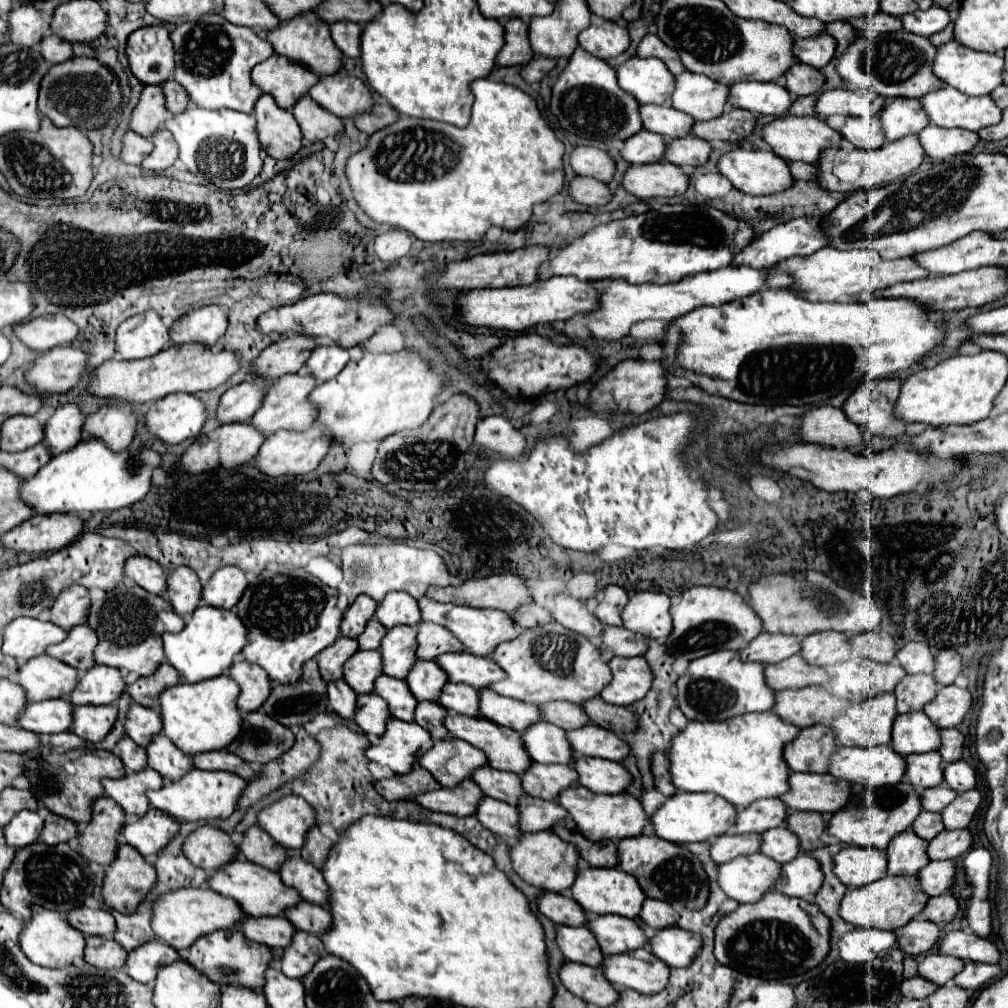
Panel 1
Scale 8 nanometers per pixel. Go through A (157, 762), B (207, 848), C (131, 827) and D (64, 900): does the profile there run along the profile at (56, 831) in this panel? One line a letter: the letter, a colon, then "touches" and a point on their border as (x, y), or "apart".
A: apart
B: apart
C: apart
D: touches (50, 844)

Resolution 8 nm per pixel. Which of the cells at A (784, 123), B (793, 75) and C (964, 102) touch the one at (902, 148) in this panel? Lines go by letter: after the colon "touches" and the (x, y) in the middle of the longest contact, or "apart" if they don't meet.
A: touches (826, 148)
B: apart
C: apart

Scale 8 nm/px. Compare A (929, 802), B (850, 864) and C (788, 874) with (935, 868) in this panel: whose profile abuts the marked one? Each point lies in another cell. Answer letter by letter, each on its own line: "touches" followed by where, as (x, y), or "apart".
A: apart
B: apart
C: apart

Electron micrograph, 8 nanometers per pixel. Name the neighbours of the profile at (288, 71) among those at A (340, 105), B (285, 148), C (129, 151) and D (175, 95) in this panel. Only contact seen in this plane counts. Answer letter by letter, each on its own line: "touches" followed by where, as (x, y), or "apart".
A: touches (313, 84)
B: touches (275, 101)
C: apart
D: apart

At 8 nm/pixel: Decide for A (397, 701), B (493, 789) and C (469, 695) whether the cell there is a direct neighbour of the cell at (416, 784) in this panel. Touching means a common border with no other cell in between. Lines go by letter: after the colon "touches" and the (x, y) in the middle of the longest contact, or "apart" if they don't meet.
A: apart
B: apart
C: apart

